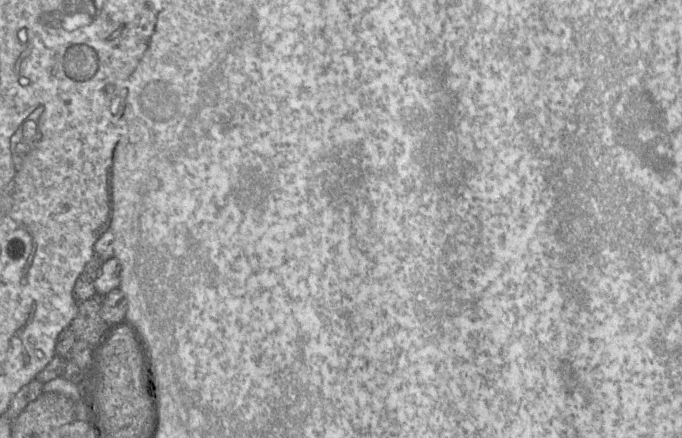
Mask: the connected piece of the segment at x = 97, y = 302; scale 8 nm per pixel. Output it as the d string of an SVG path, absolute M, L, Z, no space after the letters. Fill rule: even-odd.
M94 296L79 302L77 314L69 326L76 340L88 343L92 346L92 351L97 348L107 331L107 323L101 316L101 298Z

